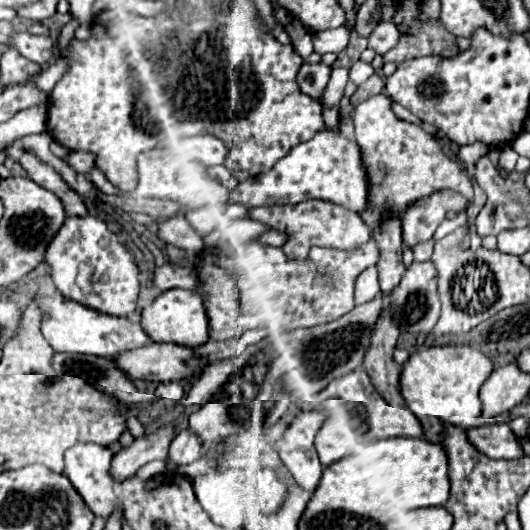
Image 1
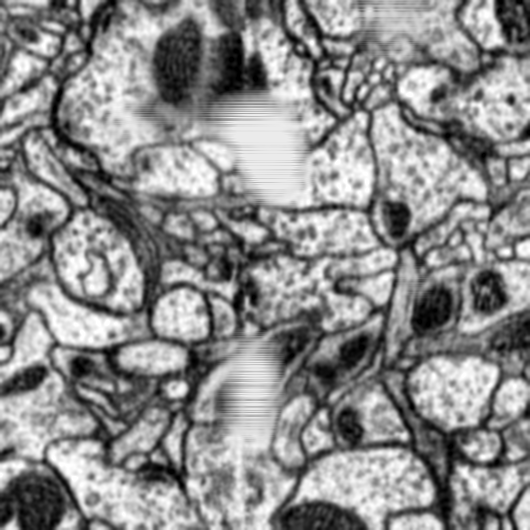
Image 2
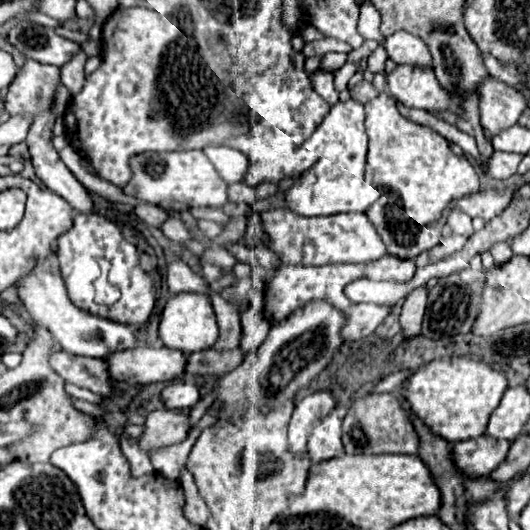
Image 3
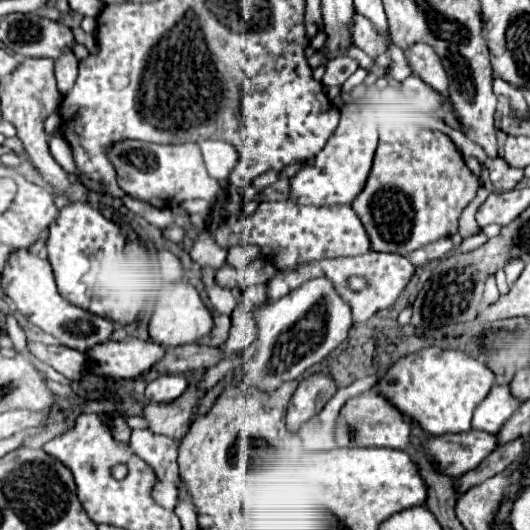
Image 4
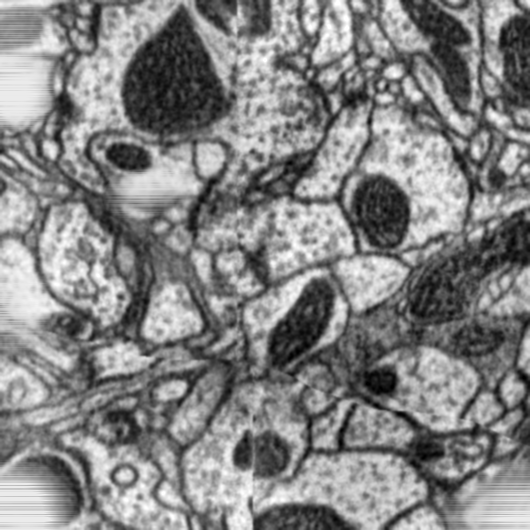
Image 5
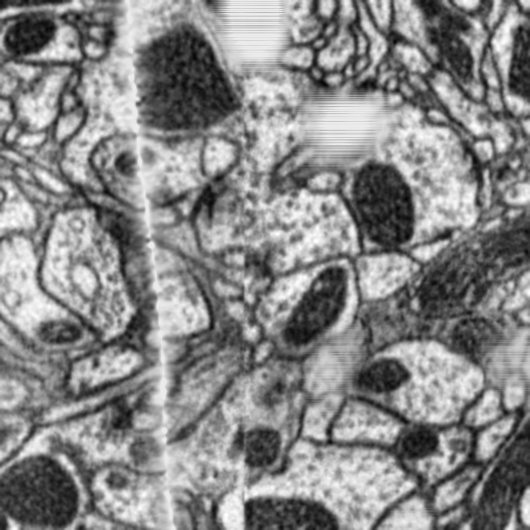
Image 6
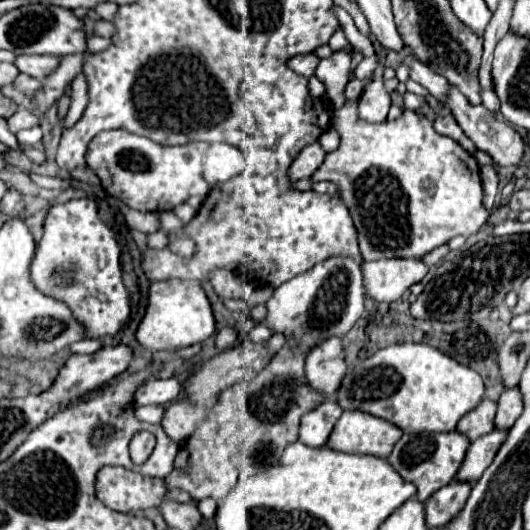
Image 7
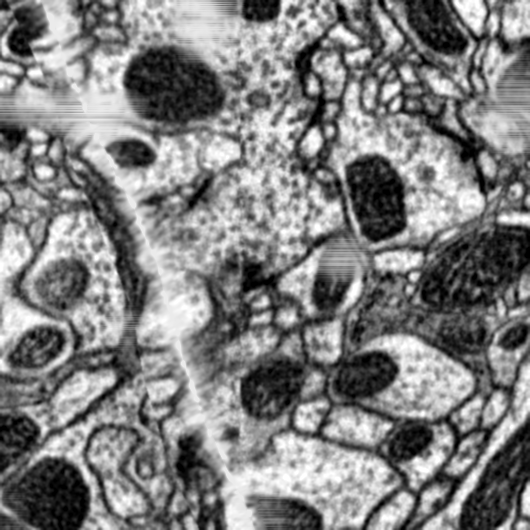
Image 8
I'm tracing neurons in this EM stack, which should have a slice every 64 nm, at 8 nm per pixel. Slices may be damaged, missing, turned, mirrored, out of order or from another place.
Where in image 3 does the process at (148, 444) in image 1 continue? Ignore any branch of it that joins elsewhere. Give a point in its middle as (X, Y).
(163, 428)

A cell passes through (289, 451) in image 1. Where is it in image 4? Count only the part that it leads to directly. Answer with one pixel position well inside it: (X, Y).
(310, 399)

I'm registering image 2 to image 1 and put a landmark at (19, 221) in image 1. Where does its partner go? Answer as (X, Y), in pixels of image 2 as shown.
(27, 217)

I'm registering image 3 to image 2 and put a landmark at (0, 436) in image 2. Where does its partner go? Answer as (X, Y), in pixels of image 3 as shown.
(8, 443)

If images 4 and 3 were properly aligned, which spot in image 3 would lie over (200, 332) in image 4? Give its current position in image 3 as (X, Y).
(208, 339)

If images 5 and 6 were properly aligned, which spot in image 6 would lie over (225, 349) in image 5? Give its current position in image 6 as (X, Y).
(232, 344)

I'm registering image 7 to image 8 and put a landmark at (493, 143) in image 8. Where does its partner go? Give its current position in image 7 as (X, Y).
(498, 154)

